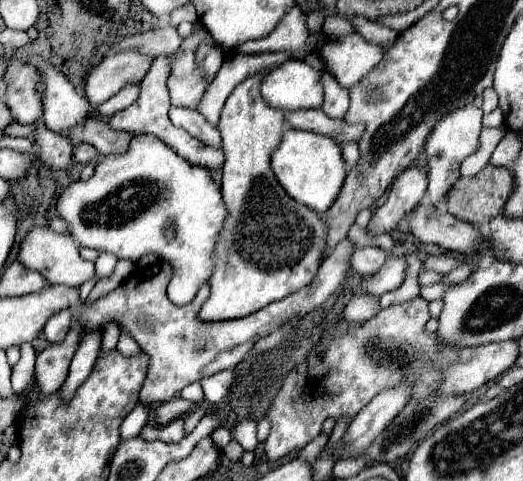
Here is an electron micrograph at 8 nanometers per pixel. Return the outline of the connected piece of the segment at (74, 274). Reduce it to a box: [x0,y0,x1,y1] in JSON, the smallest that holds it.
[17,227,95,287]

